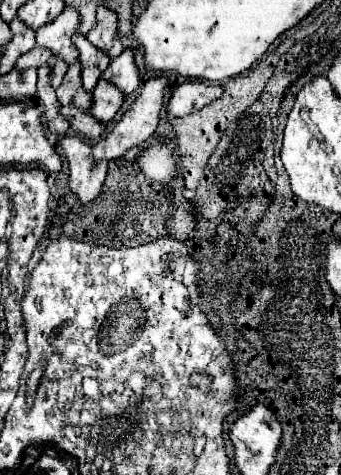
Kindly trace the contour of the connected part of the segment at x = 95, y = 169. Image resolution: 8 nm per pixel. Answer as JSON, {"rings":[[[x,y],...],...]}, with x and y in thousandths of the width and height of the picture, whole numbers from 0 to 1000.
{"rings":[[[214,284],[179,293],[179,318],[202,343],[202,398],[238,427],[273,423],[308,381],[314,343],[279,343],[267,331],[267,309]]]}

